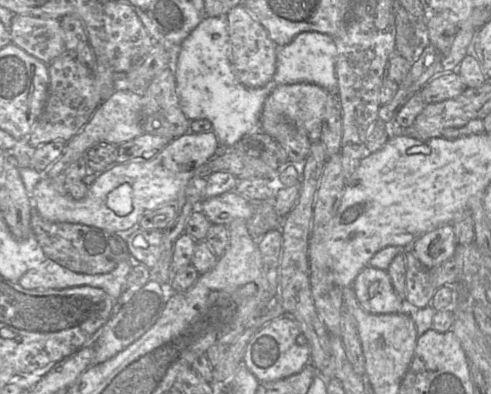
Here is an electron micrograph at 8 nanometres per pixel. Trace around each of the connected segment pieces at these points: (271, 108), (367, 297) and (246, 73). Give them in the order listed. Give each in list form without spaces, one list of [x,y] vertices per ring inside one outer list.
[[[308,82],[277,85],[264,102],[261,113],[261,129],[269,135],[269,133],[271,133],[271,129],[277,124],[278,119],[281,116],[287,116],[294,119],[296,122],[302,122],[310,137],[310,140],[317,140],[320,137],[321,126],[326,112],[327,101],[330,95],[336,94],[331,94],[326,89]]]
[[[371,266],[363,268],[353,282],[353,291],[360,307],[372,314],[408,313],[410,307],[406,299],[402,299],[395,292],[391,280],[385,270]]]
[[[242,5],[232,8],[227,14],[230,44],[230,64],[233,73],[243,86],[258,88],[270,82],[276,71],[276,46],[266,29]]]

